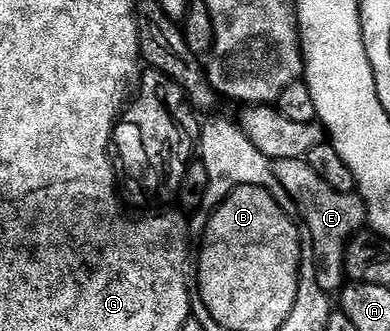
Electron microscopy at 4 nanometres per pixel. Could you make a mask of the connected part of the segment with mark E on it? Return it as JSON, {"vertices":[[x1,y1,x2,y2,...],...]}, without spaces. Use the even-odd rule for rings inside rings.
{"vertices":[[301,158,272,162,271,171,277,176,277,184,281,184,281,188,285,188,287,195,299,206,305,234,313,248,317,284,328,296,342,291,345,285,343,260,347,255,347,244,364,229,367,222,367,207,363,199,358,193,333,192,333,188,329,188,329,184,325,184,325,180,321,180,321,176,317,176,317,172,313,172,313,168,309,168,307,161]]}

